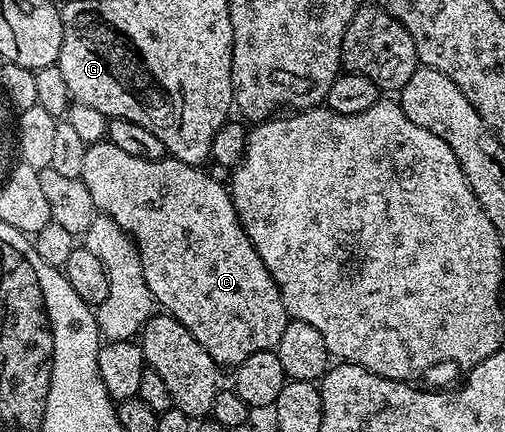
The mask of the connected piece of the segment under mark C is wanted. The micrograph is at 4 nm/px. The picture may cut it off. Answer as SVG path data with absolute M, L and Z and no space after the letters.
M103 140L87 145L84 152L84 168L81 179L88 188L88 192L92 192L95 211L101 212L105 217L114 220L116 224L120 224L120 228L125 230L133 238L134 243L138 245L140 260L144 268L144 280L152 292L155 303L165 313L172 315L176 320L180 320L180 324L184 324L184 328L188 328L188 332L192 332L192 336L196 336L200 348L204 348L204 352L208 352L208 356L212 356L212 360L219 368L226 368L226 366L237 368L255 352L277 348L280 344L280 336L284 336L288 315L282 294L278 291L276 280L272 280L268 268L264 268L264 260L260 260L252 240L247 236L246 229L242 227L242 222L238 219L238 213L234 207L234 200L230 197L229 189L223 183L221 186L212 175L205 174L204 171L205 169L189 166L169 156L160 160L140 160L137 156L132 156L129 152L123 152L120 148L116 148L116 144Z

